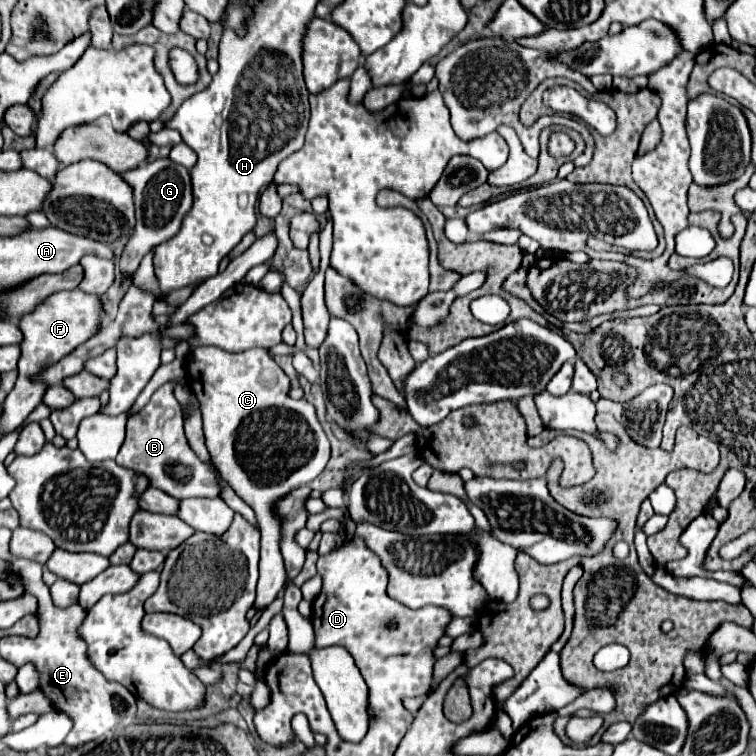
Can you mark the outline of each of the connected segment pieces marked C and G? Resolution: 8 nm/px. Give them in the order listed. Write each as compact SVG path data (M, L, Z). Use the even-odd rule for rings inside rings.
M196 347L190 351L190 355L186 355L186 381L200 403L206 447L212 455L212 461L220 469L222 477L232 485L236 495L242 497L256 513L258 527L262 531L256 607L262 609L276 599L278 591L286 583L286 569L284 569L284 559L280 553L282 523L276 515L276 503L278 499L286 497L296 487L314 481L324 471L330 459L330 441L316 417L314 405L308 403L306 399L296 401L288 395L290 379L276 365L268 349L254 347L242 353L230 353L220 347Z
M156 159L150 163L144 163L128 173L122 175L134 189L134 203L136 203L136 229L130 237L124 253L120 255L120 271L126 275L132 275L142 257L156 245L164 243L166 239L174 237L180 231L182 219L190 211L192 205L192 183L190 173L186 167L170 161L170 159Z

